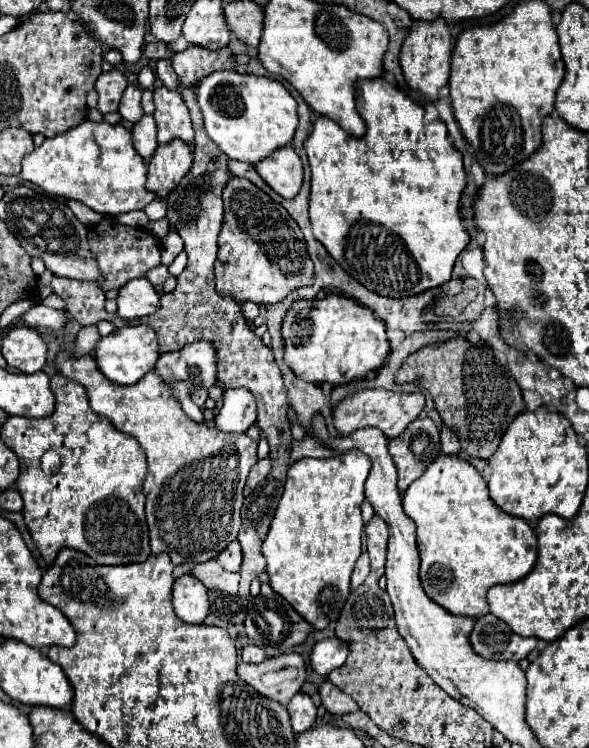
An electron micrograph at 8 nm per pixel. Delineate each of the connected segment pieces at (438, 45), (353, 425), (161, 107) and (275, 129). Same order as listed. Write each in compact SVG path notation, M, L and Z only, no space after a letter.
M439 16L435 20L413 20L411 28L407 30L407 36L401 46L401 68L407 84L415 90L419 90L425 100L437 100L437 92L441 86L449 80L449 60L451 60L451 48L453 38L449 34L449 28L445 20Z
M357 390L351 396L345 396L333 410L333 424L339 434L349 434L359 428L375 426L387 438L399 436L411 420L415 420L425 406L425 398L421 392L391 392L391 390Z
M165 86L153 90L155 102L155 122L157 122L157 140L165 144L173 138L181 138L183 142L193 140L193 126L189 118L189 108L183 98Z
M219 70L191 86L201 108L207 136L231 158L257 164L273 150L287 146L297 128L297 102L289 90L265 76L241 74L237 70Z

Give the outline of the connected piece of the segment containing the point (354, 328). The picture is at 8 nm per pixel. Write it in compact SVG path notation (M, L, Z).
M339 294L301 302L297 310L293 310L291 304L283 318L281 334L285 364L307 382L329 382L337 386L363 378L369 370L381 368L389 354L385 324L357 300Z

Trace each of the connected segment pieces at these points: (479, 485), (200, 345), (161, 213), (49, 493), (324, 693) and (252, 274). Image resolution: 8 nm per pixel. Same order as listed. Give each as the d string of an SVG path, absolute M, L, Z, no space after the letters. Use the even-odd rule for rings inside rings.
M441 454L435 458L433 466L429 466L429 470L425 470L425 474L411 482L403 492L403 510L417 524L417 546L421 554L419 578L423 590L433 602L441 604L453 614L481 618L485 612L489 612L489 604L485 600L487 590L495 584L511 584L521 580L535 564L537 538L529 522L505 514L499 506L495 506L495 502L489 498L485 478L459 456Z
M195 342L195 346L185 346L183 350L171 352L171 354L161 354L155 366L155 372L161 376L161 380L167 384L167 388L171 390L171 394L175 396L175 400L181 404L183 412L195 420L195 422L203 422L203 410L199 410L189 394L197 388L209 388L215 384L215 350L209 342Z
M157 198L157 202L151 202L145 208L145 214L149 216L149 220L161 220L161 218L165 218L165 212L167 212L167 204L161 198Z
M55 374L51 378L51 390L53 390L53 396L55 396L55 410L53 414L45 416L45 418L21 418L21 416L9 416L1 428L1 440L19 456L19 462L21 462L21 476L17 480L17 490L23 498L23 518L25 518L25 524L31 532L31 538L37 546L37 550L41 552L43 560L47 564L51 564L57 556L57 552L61 548L75 548L75 550L81 550L85 554L89 554L91 558L95 558L97 564L133 564L133 562L145 562L151 554L149 550L149 534L147 534L147 522L145 522L145 496L141 492L141 482L145 478L145 468L147 468L147 460L145 460L145 454L141 452L139 444L127 436L127 434L121 434L119 430L113 430L113 426L109 426L107 418L101 418L99 414L95 414L91 408L89 408L89 402L87 402L87 396L85 396L85 390L67 378L67 384L65 384L65 378L61 374Z
M325 680L319 686L319 694L321 694L321 702L327 708L327 712L333 712L333 714L351 714L351 712L359 710L359 706L353 702L353 698L345 696L329 680Z
M237 176L229 178L223 190L223 204L225 204L225 218L219 234L219 252L215 262L215 286L219 294L233 296L237 302L251 300L255 304L273 304L283 300L293 288L311 284L313 262L307 254L303 234L297 222L289 216L289 212L283 210L281 204L273 202L269 194L259 190L249 180Z

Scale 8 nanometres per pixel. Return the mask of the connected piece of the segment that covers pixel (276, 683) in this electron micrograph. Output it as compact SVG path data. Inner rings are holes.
M281 654L259 664L237 664L237 674L265 698L281 702L283 706L301 690L307 668L301 654Z

